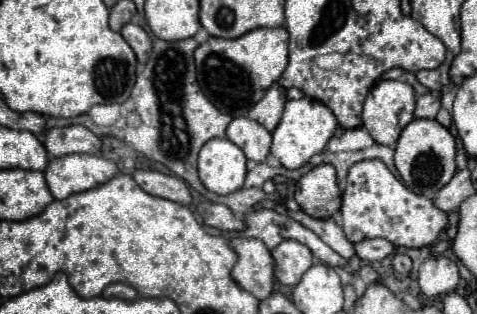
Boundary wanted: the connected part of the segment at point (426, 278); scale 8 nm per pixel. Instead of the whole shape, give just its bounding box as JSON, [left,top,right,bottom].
[419,257,459,297]

